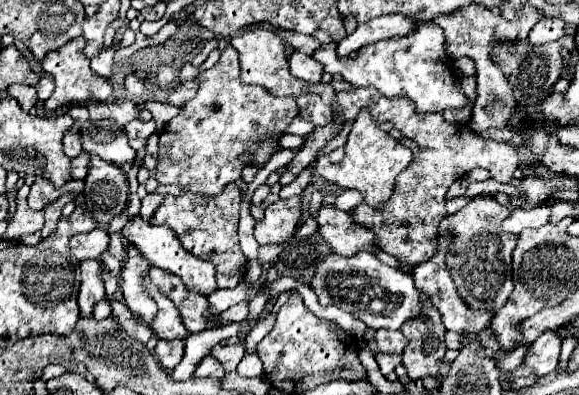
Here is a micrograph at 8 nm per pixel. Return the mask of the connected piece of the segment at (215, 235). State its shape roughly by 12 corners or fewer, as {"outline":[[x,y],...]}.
{"outline":[[241,191],[167,195],[153,225],[215,263],[219,289],[245,277]]}

